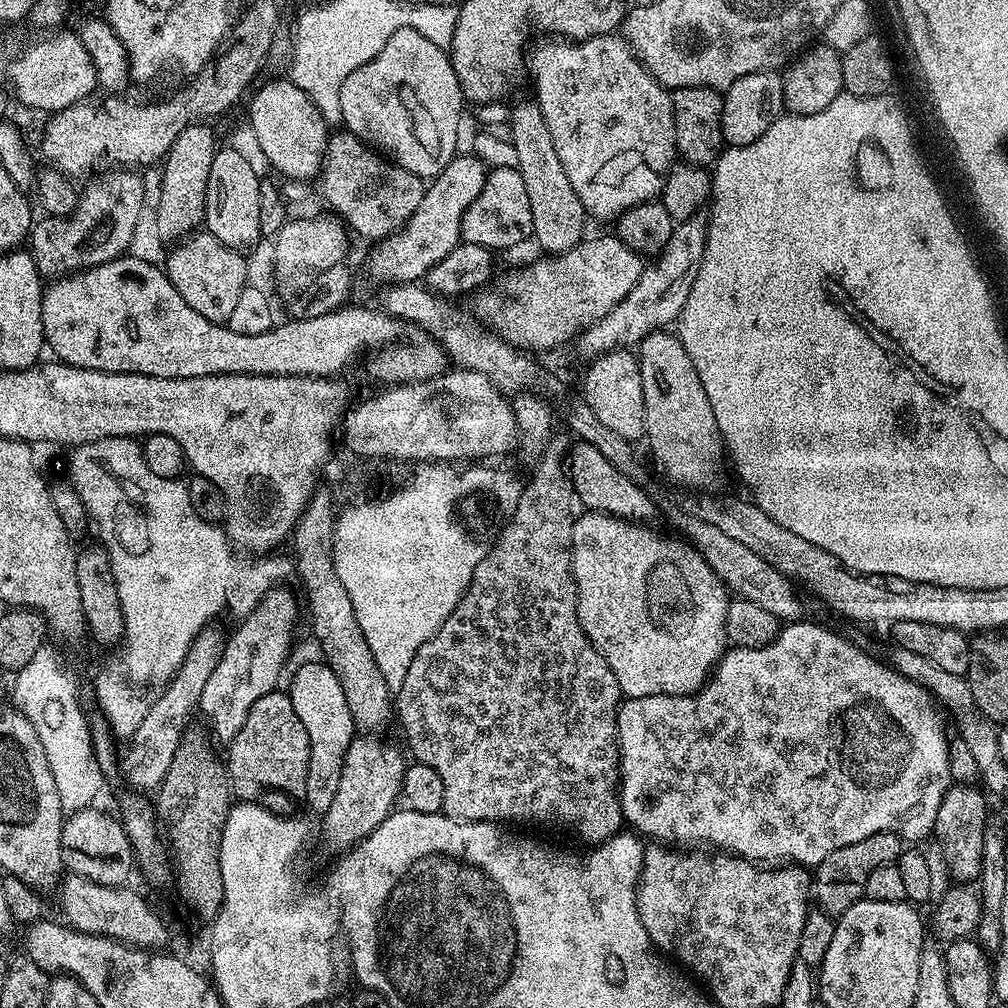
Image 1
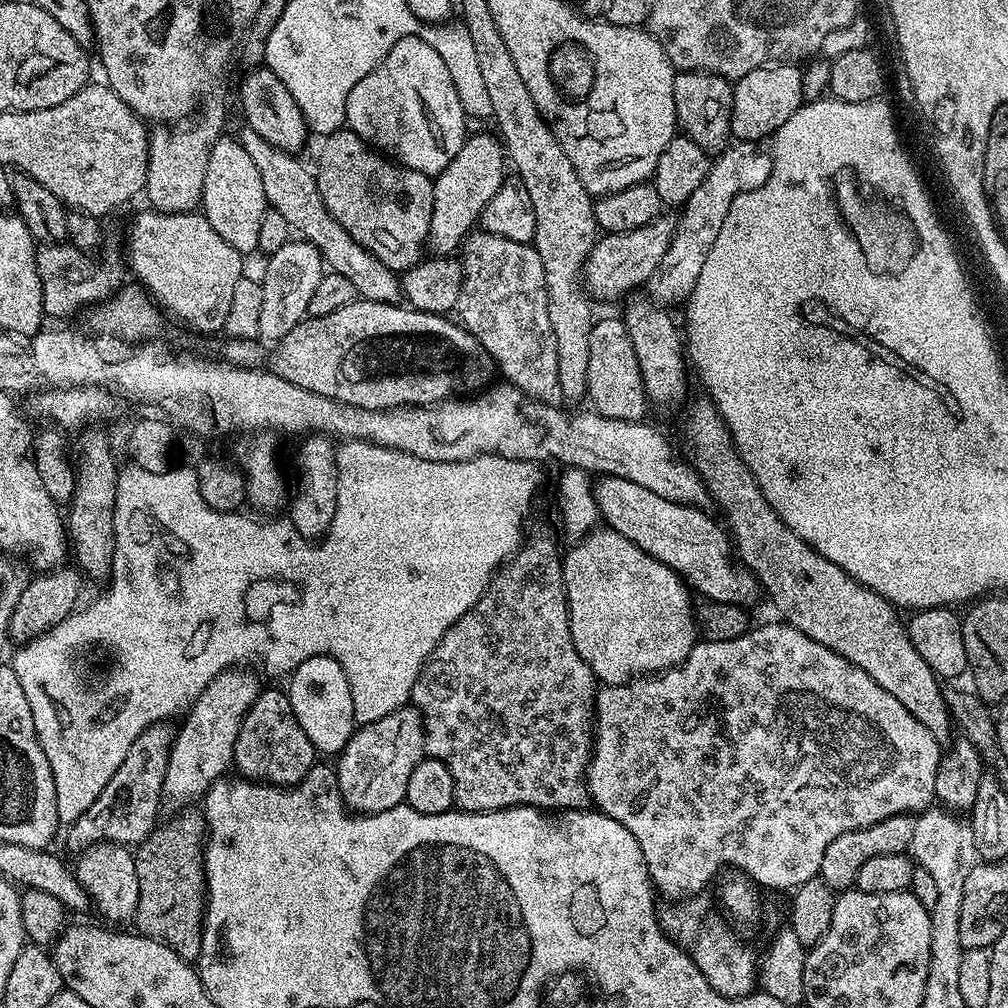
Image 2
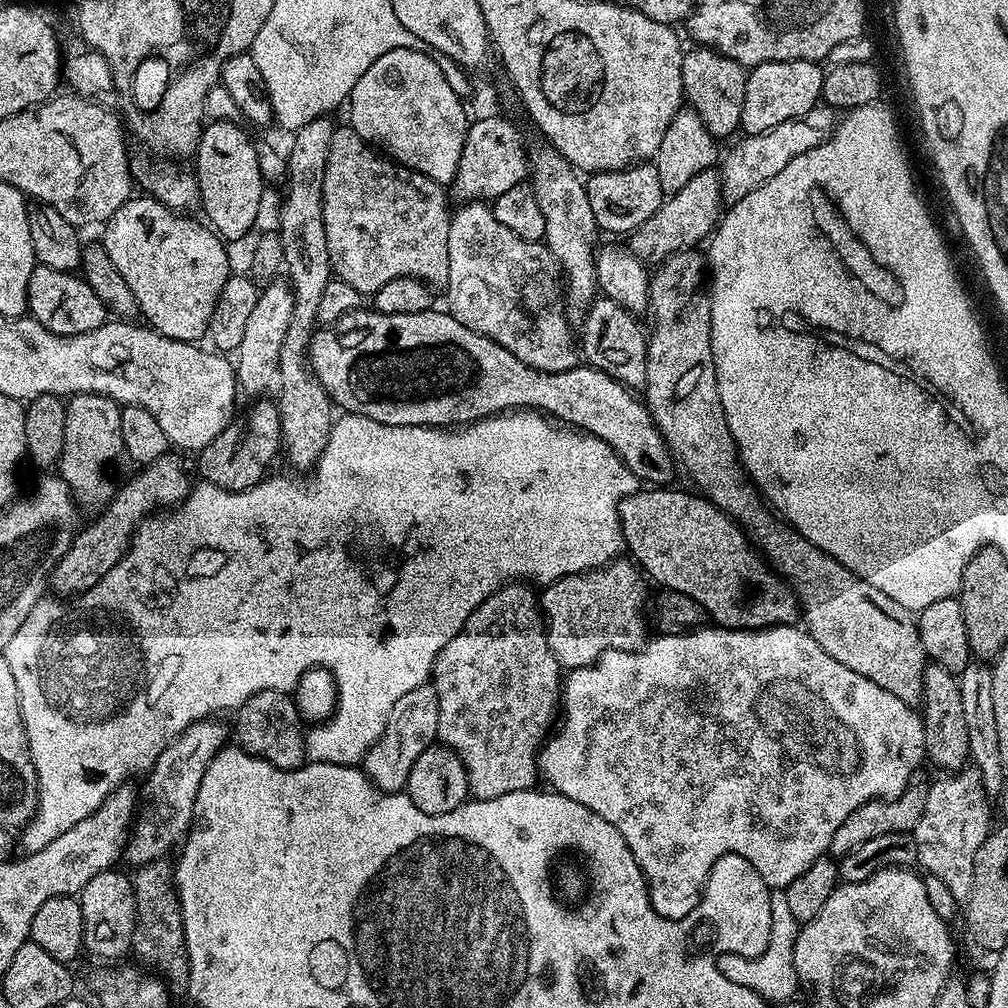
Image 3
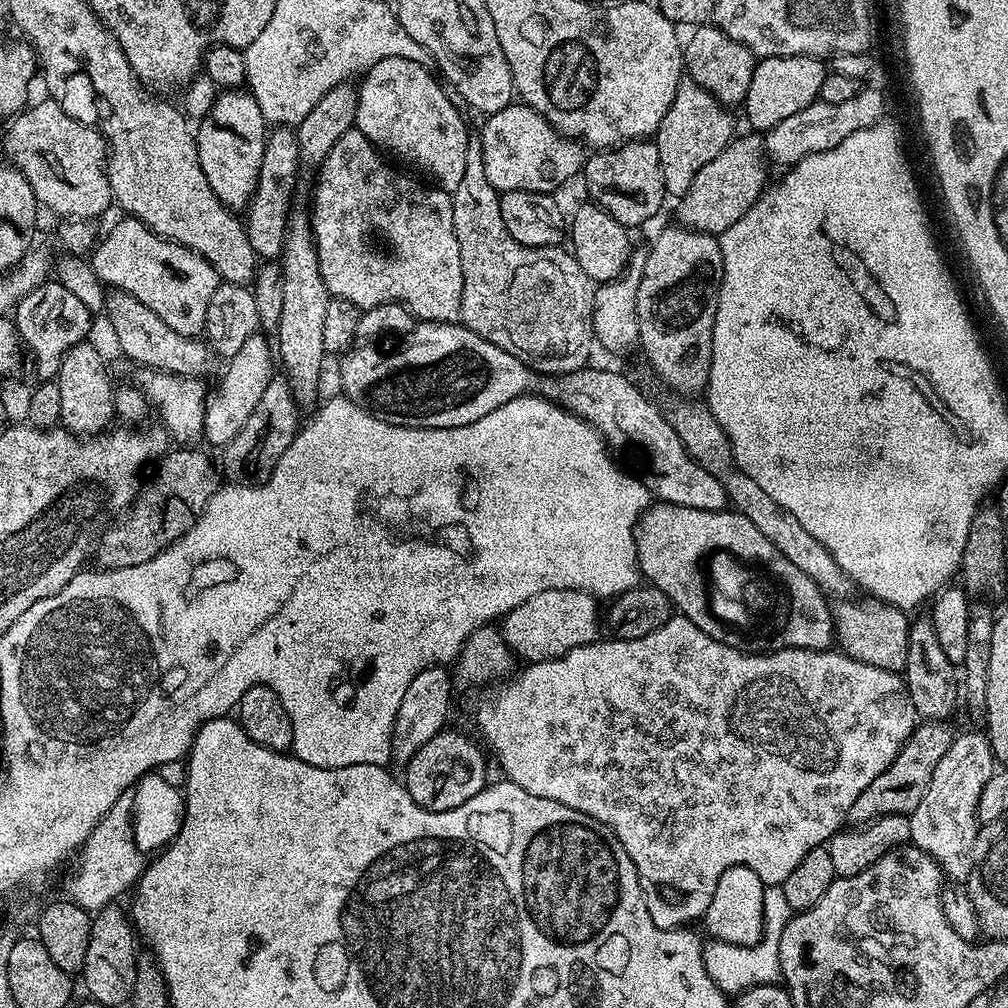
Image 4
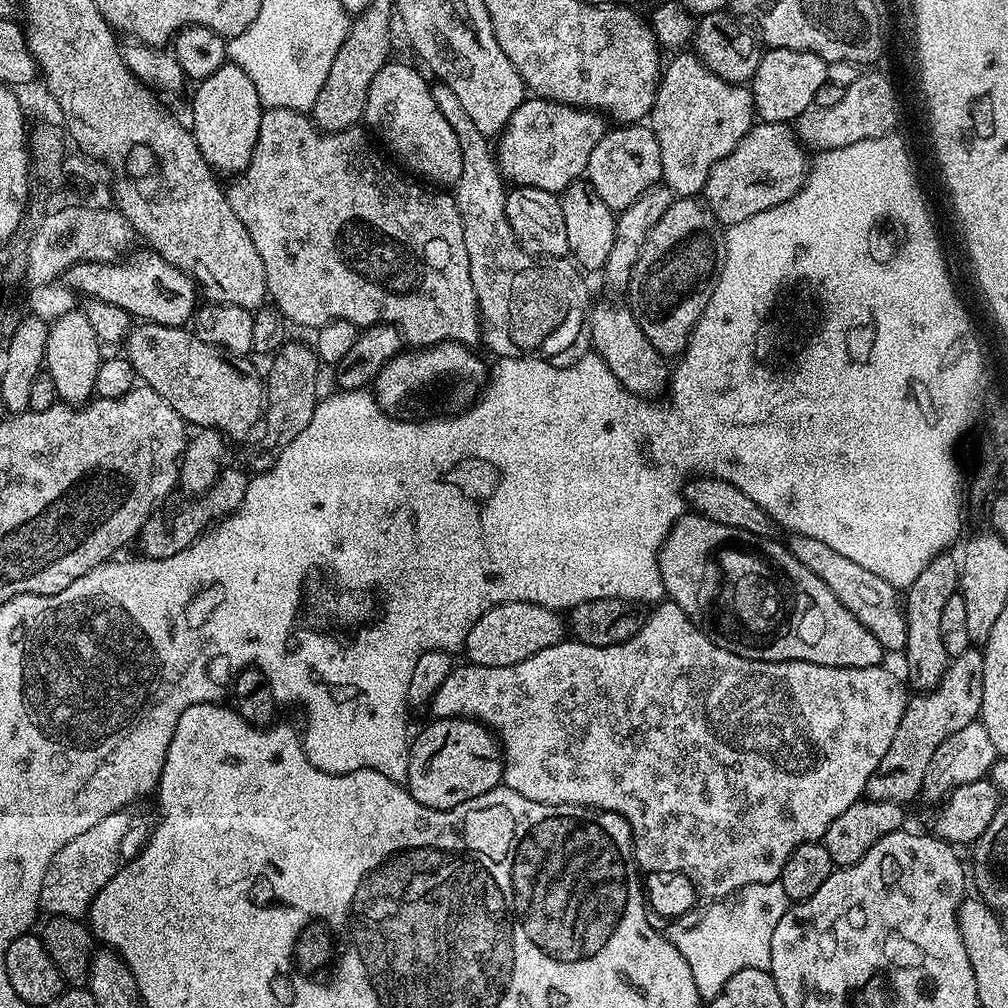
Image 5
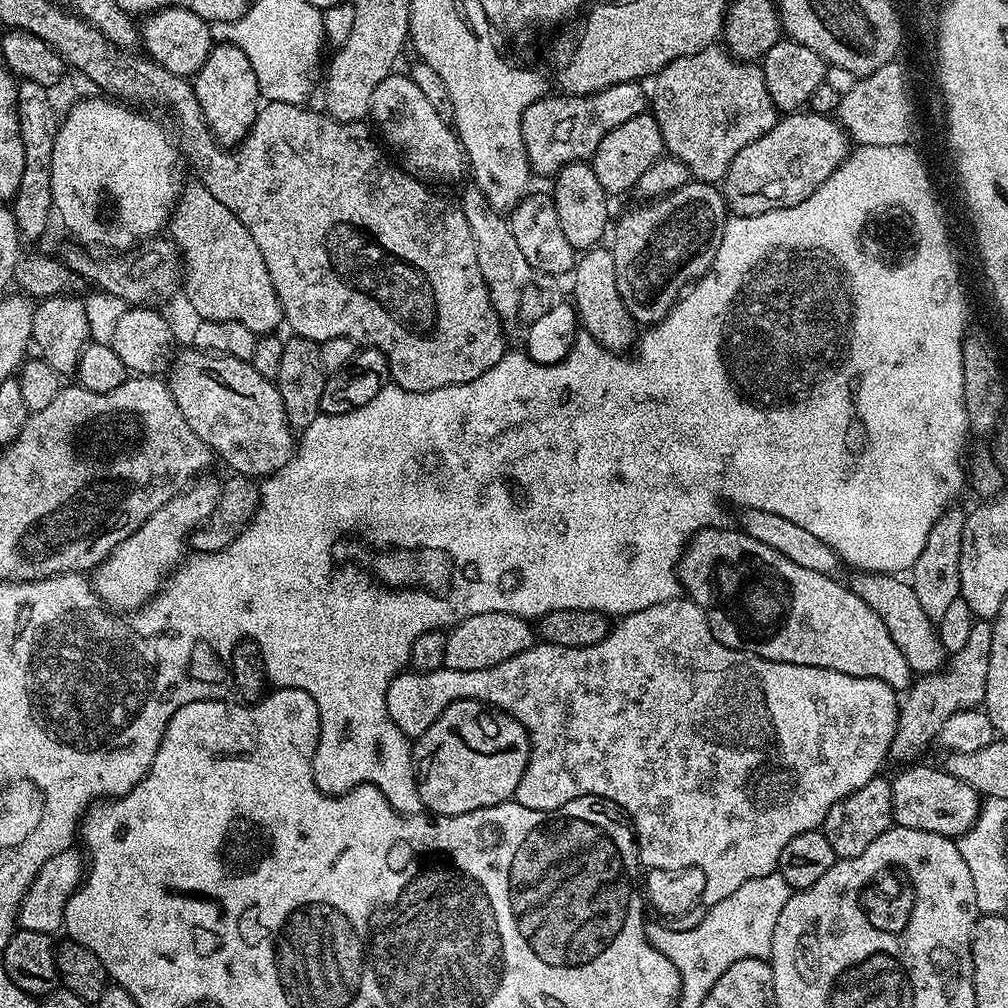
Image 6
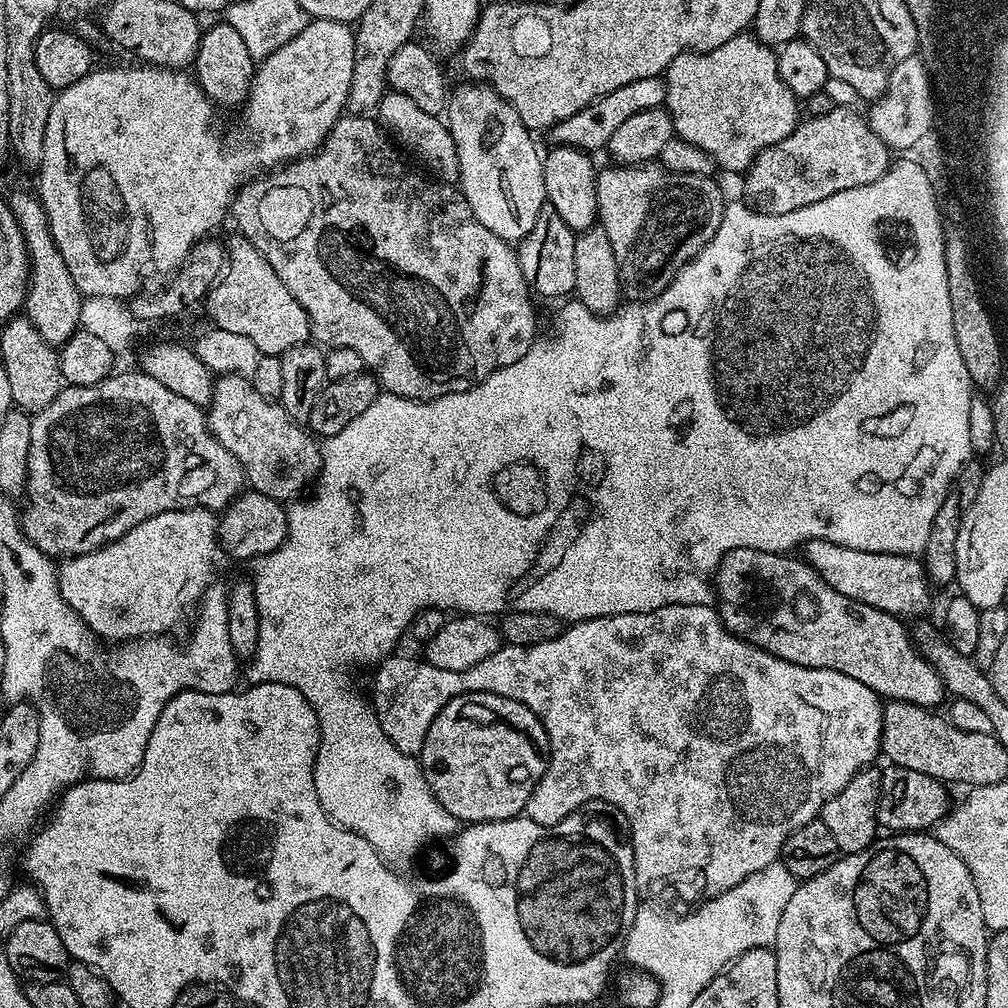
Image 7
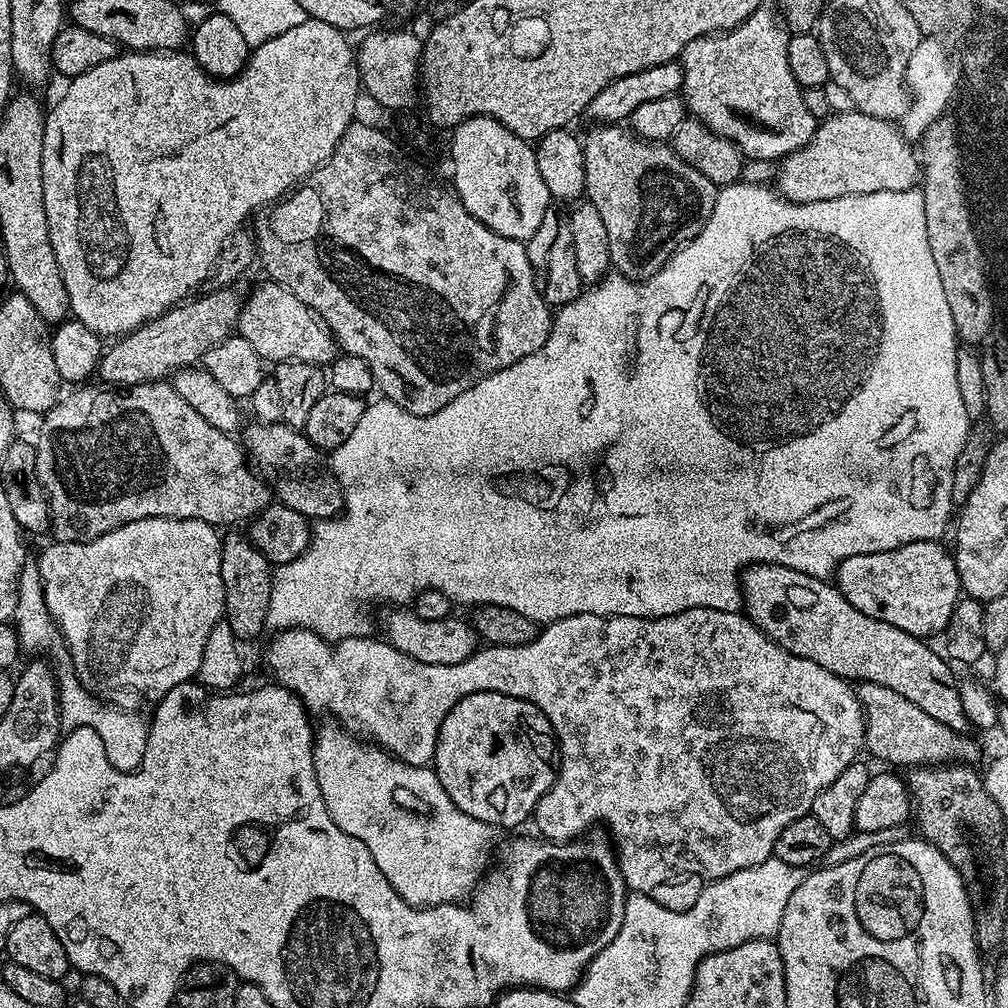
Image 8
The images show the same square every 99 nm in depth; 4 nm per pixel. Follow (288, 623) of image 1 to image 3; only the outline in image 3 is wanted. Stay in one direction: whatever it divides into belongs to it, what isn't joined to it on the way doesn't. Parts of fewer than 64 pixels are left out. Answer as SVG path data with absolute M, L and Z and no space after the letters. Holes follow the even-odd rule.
M209 718L194 722L181 736L175 736L158 754L152 763L152 796L156 799L156 824L149 828L137 827L131 833L126 845L126 860L132 866L149 864L152 860L167 857L172 847L183 841L192 826L192 811L198 794L198 786L202 786L202 774L206 774L206 766L218 755L221 748L230 740L230 728L223 724L223 719Z

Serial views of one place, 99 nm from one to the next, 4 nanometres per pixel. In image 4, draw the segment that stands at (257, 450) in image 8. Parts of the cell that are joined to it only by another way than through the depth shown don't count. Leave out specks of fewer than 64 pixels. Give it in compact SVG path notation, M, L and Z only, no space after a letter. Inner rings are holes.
M111 289L105 295L104 314L108 316L121 350L130 359L142 364L141 367L197 378L205 377L206 373L213 370L216 356L205 341L171 329L154 310L150 310L130 293Z

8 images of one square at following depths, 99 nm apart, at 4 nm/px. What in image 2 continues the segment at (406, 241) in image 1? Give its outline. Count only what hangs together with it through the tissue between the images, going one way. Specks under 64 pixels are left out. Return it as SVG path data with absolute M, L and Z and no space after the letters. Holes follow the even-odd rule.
M476 132L472 136L471 133L465 139L462 150L454 154L450 166L446 166L446 170L442 170L433 179L434 210L427 247L435 255L455 253L477 227L482 210L486 210L486 202L490 202L490 198L494 198L494 194L498 194L504 184L504 162L506 166L505 146L495 135L492 137L488 132Z

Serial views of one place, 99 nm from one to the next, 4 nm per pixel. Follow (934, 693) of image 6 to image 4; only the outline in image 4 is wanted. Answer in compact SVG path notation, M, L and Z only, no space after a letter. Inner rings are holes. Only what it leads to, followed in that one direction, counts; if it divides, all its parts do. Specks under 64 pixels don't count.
M942 720L917 723L902 750L898 750L894 762L890 762L890 766L886 766L886 770L882 770L882 774L878 774L878 778L874 778L874 782L870 782L870 786L866 786L866 790L862 790L858 798L854 798L854 806L850 806L848 811L848 820L853 825L863 826L879 816L908 816L912 813L918 802L922 802L922 794L926 794L930 786L934 766L938 766L942 754L950 750L954 739L954 731L952 732L950 725L951 723Z

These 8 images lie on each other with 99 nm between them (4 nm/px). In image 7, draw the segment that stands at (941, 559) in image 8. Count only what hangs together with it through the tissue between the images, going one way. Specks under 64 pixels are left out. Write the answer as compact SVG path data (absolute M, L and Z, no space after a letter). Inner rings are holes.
M809 540L803 545L803 559L838 594L862 602L871 608L889 612L891 616L920 616L928 608L932 596L923 563L916 556L899 556L885 552L867 552L838 546L829 540Z

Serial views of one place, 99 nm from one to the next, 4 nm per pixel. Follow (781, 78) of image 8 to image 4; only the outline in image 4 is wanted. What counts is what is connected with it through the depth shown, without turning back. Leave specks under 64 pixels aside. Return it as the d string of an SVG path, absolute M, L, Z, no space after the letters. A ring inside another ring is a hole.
M687 78L681 79L674 102L670 102L670 110L666 110L666 118L662 118L654 137L658 146L658 162L662 162L664 191L669 197L685 196L690 190L690 182L694 182L694 174L726 150L734 138L732 116L728 112L731 111L709 92L702 90L702 86Z

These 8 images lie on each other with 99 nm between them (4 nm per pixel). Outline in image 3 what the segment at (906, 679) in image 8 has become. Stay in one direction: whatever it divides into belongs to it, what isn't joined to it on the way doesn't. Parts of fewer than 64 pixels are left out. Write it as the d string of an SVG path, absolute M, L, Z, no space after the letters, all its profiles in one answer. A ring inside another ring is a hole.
M648 486L643 490L633 490L621 502L620 529L627 551L632 551L631 559L651 583L653 580L661 589L694 598L694 602L704 607L707 619L721 628L776 628L780 624L797 623L800 601L792 585L774 571L754 547L748 533L731 516L695 491L679 492L676 486Z

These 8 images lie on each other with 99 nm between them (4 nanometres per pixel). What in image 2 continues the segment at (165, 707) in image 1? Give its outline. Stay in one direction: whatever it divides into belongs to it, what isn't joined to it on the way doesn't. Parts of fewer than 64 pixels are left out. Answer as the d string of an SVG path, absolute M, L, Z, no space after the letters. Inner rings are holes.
M171 723L152 724L126 750L122 766L114 770L114 778L102 786L102 794L90 802L90 810L71 821L68 832L68 848L72 854L79 854L94 844L118 844L135 846L149 836L157 827L156 815L162 812L162 797L166 782L166 762L170 762L170 750L174 739Z

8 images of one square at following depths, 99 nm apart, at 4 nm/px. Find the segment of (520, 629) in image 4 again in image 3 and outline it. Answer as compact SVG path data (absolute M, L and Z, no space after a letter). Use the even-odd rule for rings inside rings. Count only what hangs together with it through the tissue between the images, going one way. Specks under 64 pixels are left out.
M624 558L613 559L611 564L605 564L603 568L593 568L590 572L563 576L539 593L538 603L548 634L548 645L561 669L585 668L593 664L604 652L610 650L636 652L649 642L650 624L646 619L646 600L644 604L645 577L631 559L620 559Z

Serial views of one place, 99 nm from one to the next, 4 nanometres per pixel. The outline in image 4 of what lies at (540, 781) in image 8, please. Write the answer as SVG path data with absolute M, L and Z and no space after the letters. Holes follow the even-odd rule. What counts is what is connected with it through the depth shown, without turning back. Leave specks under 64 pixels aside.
M445 730L439 732L414 758L406 762L408 768L402 775L402 783L407 788L410 798L419 808L431 812L454 810L454 806L462 806L462 802L470 802L474 794L478 794L486 786L488 764L484 761L484 752L468 736L460 732Z

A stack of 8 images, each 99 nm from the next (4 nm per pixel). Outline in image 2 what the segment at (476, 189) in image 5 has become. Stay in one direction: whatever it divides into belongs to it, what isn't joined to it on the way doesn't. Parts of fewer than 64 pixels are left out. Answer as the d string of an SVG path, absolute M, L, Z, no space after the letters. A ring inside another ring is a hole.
M476 230L465 239L462 245L463 252L462 290L458 294L458 302L454 309L459 323L487 350L499 373L501 370L504 374L503 379L507 383L522 390L531 400L541 400L543 404L556 404L561 399L558 350L548 313L546 270L542 266L542 258L538 258L538 250L532 244L510 242L510 238Z

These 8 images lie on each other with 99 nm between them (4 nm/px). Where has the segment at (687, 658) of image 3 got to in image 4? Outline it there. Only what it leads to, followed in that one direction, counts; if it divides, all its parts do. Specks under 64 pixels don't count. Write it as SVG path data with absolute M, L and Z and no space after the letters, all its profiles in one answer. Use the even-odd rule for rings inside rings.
M674 614L661 628L642 638L607 639L600 638L586 646L578 646L553 660L529 663L520 673L517 671L511 678L489 687L485 691L489 692L476 704L476 724L488 739L503 775L510 783L522 786L522 790L538 798L562 802L562 806L570 806L570 810L578 810L602 822L612 829L618 842L622 842L645 885L661 884L684 895L681 900L646 895L646 910L653 928L676 930L679 924L688 926L692 924L691 920L699 921L710 906L715 884L732 866L744 864L750 867L765 886L783 886L794 866L798 866L810 850L827 845L828 839L845 827L854 798L858 798L858 794L862 794L862 790L866 790L866 786L870 786L870 782L874 782L874 778L894 762L898 750L902 750L918 723L903 675L851 660L839 650L815 652L805 648L783 648L763 654L739 652L710 638L698 630L694 622L679 614Z

